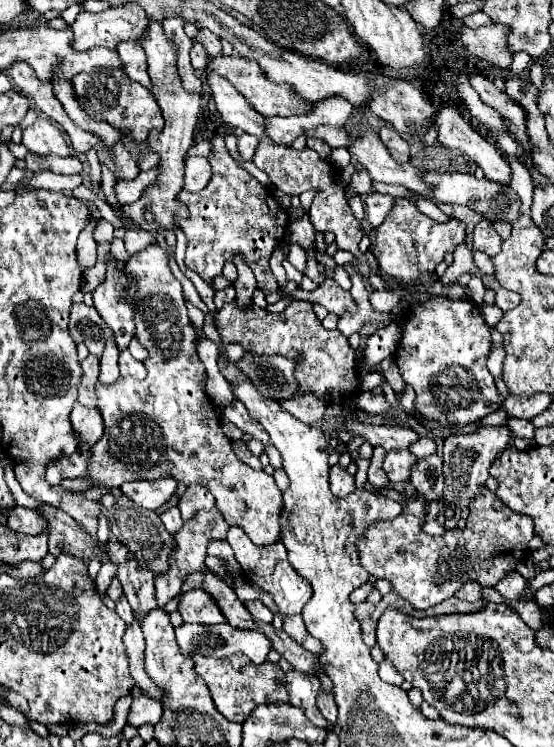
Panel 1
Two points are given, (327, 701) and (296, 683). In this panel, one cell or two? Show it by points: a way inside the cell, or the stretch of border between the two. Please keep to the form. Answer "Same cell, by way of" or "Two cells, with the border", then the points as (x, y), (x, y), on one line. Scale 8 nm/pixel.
Two cells, with the border (322, 690), (320, 690), (316, 704), (319, 708), (319, 711), (321, 712), (321, 715), (323, 715), (323, 717), (327, 720), (327, 730)

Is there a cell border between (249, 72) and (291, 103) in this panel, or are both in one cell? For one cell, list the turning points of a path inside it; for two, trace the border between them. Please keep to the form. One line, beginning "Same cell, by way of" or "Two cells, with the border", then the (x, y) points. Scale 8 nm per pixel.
Same cell, by way of (263, 93)

